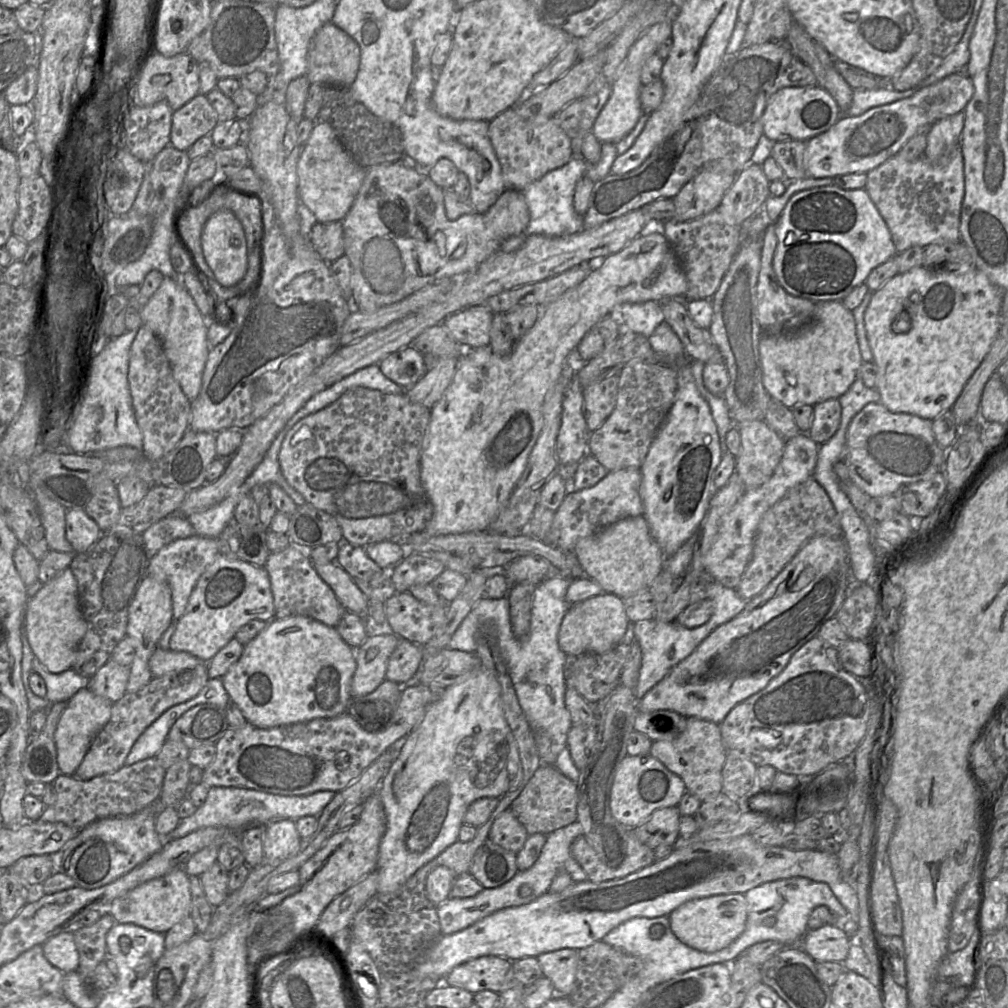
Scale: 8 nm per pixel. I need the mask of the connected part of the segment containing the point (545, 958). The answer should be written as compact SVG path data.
M563 948L537 957L544 977L551 980L555 995L570 997L575 988L578 950Z

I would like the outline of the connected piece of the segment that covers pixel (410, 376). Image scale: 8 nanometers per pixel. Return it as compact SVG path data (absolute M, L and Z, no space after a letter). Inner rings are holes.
M411 345L389 354L378 366L388 379L404 390L415 385L427 372L424 355Z

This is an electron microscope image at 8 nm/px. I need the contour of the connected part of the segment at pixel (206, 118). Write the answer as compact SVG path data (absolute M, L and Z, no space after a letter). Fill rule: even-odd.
M199 93L174 111L170 144L178 150L187 151L199 138L211 134L217 124L217 112L207 95Z

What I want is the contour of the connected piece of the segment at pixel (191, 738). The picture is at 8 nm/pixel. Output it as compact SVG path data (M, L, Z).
M199 704L176 721L168 739L183 742L192 750L204 745L216 745L229 727L226 709L215 704Z

